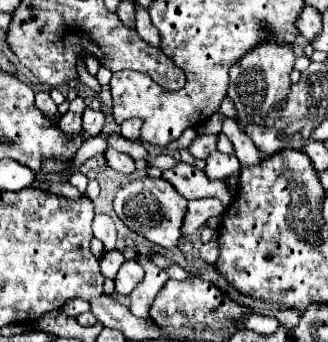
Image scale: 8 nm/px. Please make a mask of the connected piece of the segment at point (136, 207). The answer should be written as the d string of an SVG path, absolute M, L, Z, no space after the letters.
M135 179L115 195L115 213L119 219L135 233L143 235L145 239L153 241L155 245L161 245L165 249L173 249L179 245L181 227L183 227L183 215L187 213L187 199L171 187L165 179Z

